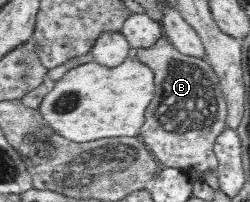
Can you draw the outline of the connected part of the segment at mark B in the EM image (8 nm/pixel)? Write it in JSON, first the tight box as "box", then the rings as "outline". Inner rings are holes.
{"box":[136,36,227,182],"outline":[[[166,36],[155,43],[153,49],[139,49],[136,58],[153,72],[155,93],[151,103],[145,109],[145,121],[139,129],[138,137],[143,141],[158,163],[167,168],[183,170],[192,182],[203,182],[204,174],[217,171],[218,161],[215,157],[215,140],[226,129],[227,104],[220,86],[219,77],[208,61],[181,53]]]}

